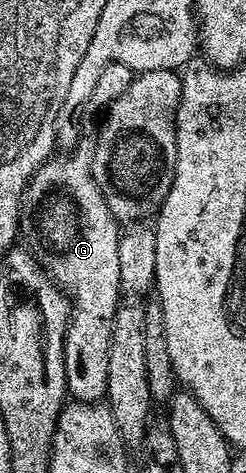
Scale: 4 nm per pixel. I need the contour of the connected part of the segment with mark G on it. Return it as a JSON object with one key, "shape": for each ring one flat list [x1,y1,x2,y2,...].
{"shape":[[78,153,58,154,47,159,26,186,20,208,20,235,23,240,26,238,25,246,38,260,38,266,54,280,55,284,67,292,74,291,74,295,69,296,70,323,66,327,64,341,66,390,71,400,79,403,96,403,106,394,108,345,112,341,112,321,116,317,122,291,118,256,120,224,112,217,96,185,94,175,90,172,90,159,87,156,74,155]]}

